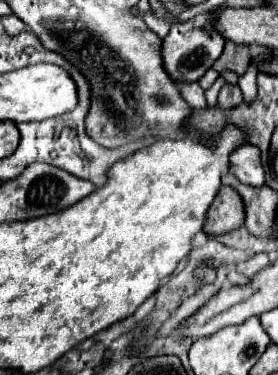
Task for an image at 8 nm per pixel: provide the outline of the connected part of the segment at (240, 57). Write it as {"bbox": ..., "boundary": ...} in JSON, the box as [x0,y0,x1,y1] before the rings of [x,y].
{"bbox":[212,41,252,75],"boundary":[[[228,41],[226,47],[224,47],[222,57],[212,65],[212,69],[216,69],[218,73],[222,69],[232,69],[238,75],[242,75],[246,71],[246,67],[248,67],[250,59],[252,57],[250,57],[250,47],[248,45],[236,45],[236,43]]]}

